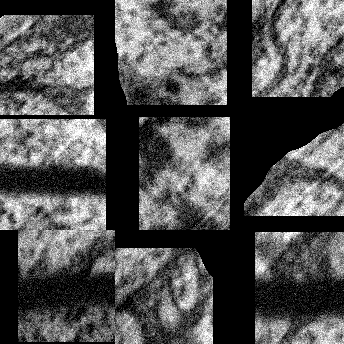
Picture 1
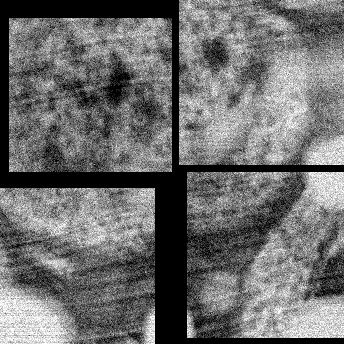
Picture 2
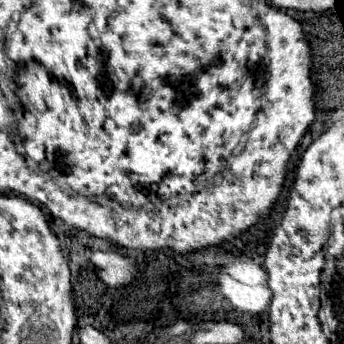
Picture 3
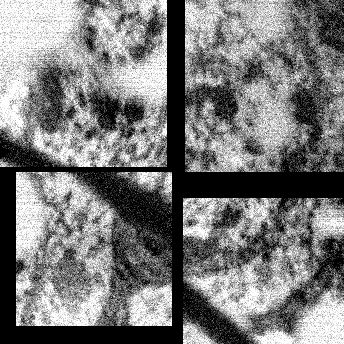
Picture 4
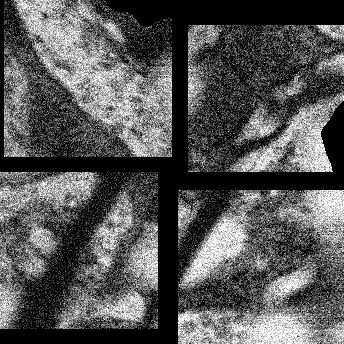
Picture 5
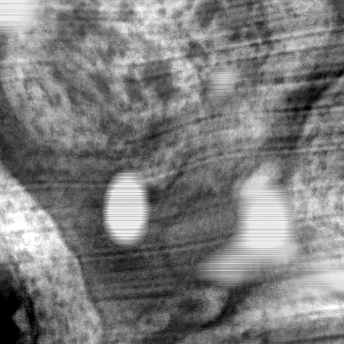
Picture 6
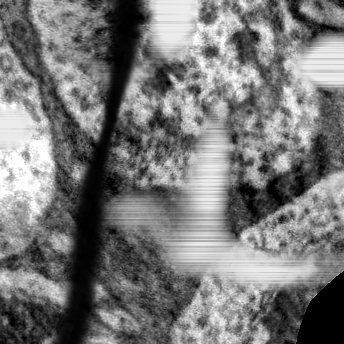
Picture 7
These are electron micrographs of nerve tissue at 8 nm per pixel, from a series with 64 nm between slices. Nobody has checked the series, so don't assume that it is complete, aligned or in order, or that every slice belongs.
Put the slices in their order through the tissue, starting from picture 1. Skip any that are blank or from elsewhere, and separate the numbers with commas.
1, 4, 3, 2, 7, 6, 5

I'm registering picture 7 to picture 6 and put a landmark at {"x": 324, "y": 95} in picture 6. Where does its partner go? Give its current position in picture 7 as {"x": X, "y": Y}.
{"x": 25, "y": 67}

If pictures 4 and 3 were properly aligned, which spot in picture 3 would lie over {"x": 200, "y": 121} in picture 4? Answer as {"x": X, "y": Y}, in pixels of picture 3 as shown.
{"x": 154, "y": 106}

